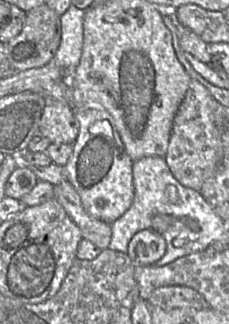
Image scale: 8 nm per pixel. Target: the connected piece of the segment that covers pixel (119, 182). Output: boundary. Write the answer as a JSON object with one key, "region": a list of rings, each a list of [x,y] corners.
{"region":[[[70,80],[57,81],[41,96],[46,100],[65,101],[72,107],[79,123],[79,135],[73,143],[72,156],[65,166],[67,180],[80,195],[89,215],[112,224],[130,208],[134,199],[134,161],[125,149],[114,118],[103,108],[77,106]]]}

